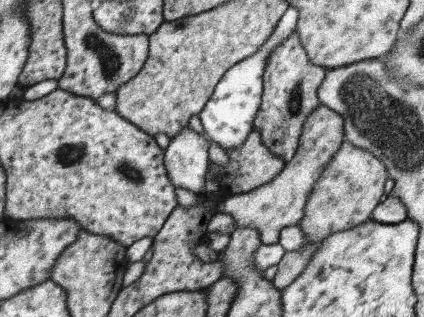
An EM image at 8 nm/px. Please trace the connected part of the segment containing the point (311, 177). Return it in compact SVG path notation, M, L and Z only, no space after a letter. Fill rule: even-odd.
M318 105L304 121L300 145L290 161L285 163L282 171L272 181L248 193L226 194L225 197L218 198L217 211L230 215L236 227L256 229L260 233L263 245L279 244L282 229L302 222L306 201L316 181L322 177L322 171L328 167L343 141L342 116L324 105Z

